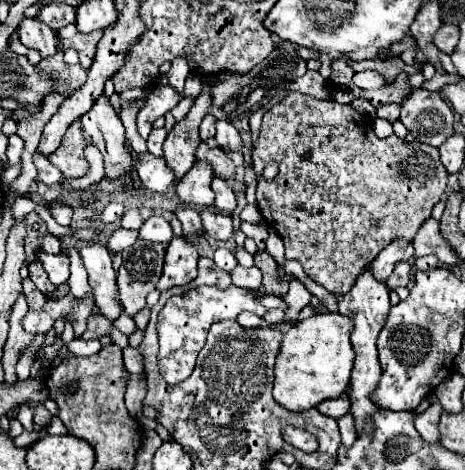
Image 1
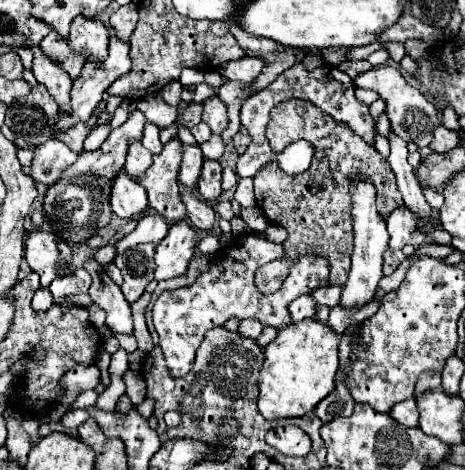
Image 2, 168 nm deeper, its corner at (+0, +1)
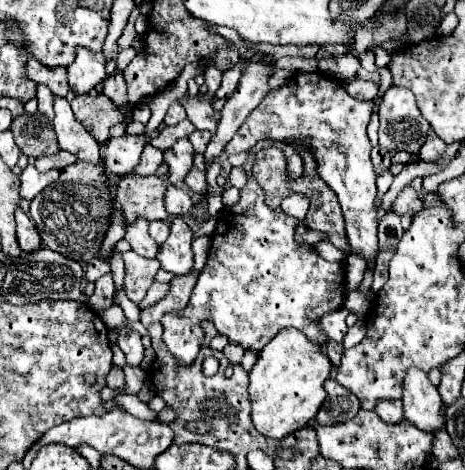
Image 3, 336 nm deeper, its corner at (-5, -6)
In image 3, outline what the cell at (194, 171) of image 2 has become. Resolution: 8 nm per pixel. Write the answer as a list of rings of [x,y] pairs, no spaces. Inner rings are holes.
[[[188,138],[176,140],[174,146],[164,150],[164,164],[168,164],[168,180],[176,186],[184,182],[184,176],[192,168],[192,158],[194,158],[194,148]]]

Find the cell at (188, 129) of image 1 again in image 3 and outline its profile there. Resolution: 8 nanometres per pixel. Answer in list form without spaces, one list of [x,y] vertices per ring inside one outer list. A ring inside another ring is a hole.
[[[122,176],[116,188],[116,200],[120,202],[122,216],[126,224],[132,224],[136,218],[168,220],[164,208],[164,192],[168,178],[162,176]]]

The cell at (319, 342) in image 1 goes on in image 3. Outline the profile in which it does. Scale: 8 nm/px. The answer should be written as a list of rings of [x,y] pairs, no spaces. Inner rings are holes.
[[[286,328],[278,332],[258,354],[258,362],[248,372],[250,384],[248,394],[252,402],[252,422],[254,428],[274,440],[304,428],[306,422],[314,420],[318,408],[326,398],[324,380],[330,376],[332,364],[328,356],[322,354],[320,346],[312,344],[296,328]]]

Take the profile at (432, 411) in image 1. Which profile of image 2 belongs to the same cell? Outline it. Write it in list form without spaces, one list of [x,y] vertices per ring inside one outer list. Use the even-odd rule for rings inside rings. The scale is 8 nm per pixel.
[[[407,399],[407,401],[397,403],[391,409],[391,417],[397,419],[405,427],[417,427],[417,403],[415,403],[415,399]]]

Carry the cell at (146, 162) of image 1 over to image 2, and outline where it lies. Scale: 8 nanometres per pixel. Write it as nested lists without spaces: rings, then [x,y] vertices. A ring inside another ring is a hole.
[[[135,141],[127,153],[127,163],[125,163],[127,173],[135,177],[143,177],[151,163],[153,163],[153,155],[141,145],[141,141]]]

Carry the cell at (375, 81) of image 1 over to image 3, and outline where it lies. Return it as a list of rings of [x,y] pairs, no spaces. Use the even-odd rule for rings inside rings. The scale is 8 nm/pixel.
[[[390,86],[384,94],[380,108],[380,146],[388,152],[406,150],[418,152],[422,140],[426,140],[426,132],[430,124],[422,118],[414,94],[402,86]]]

